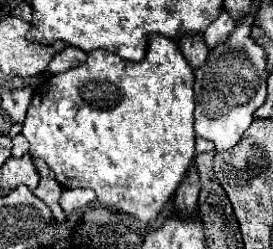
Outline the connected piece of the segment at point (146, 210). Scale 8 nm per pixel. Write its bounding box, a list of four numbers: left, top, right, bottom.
[22,34,196,224]

